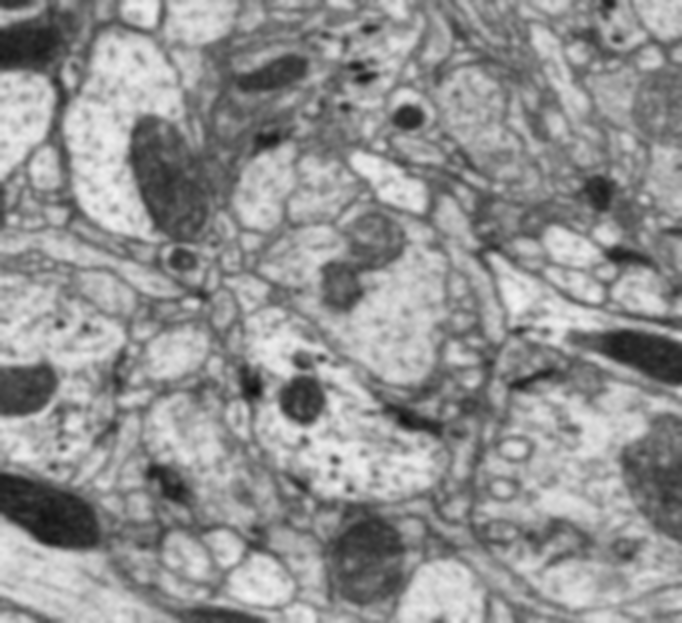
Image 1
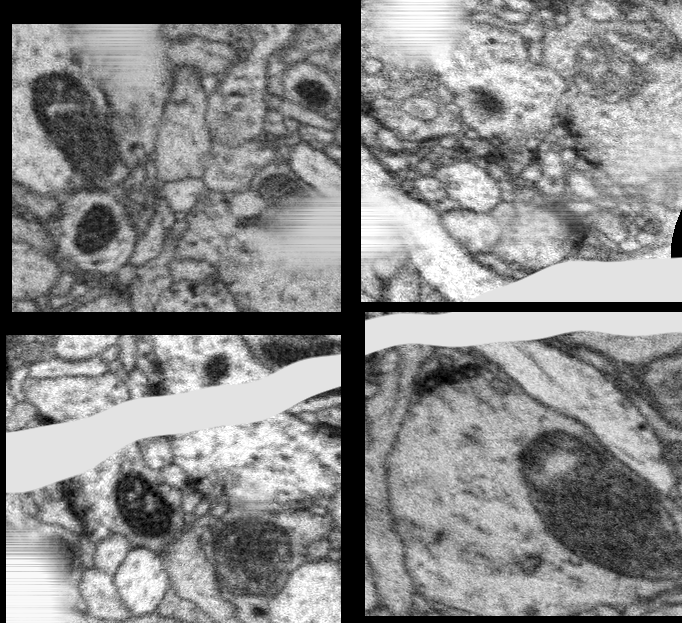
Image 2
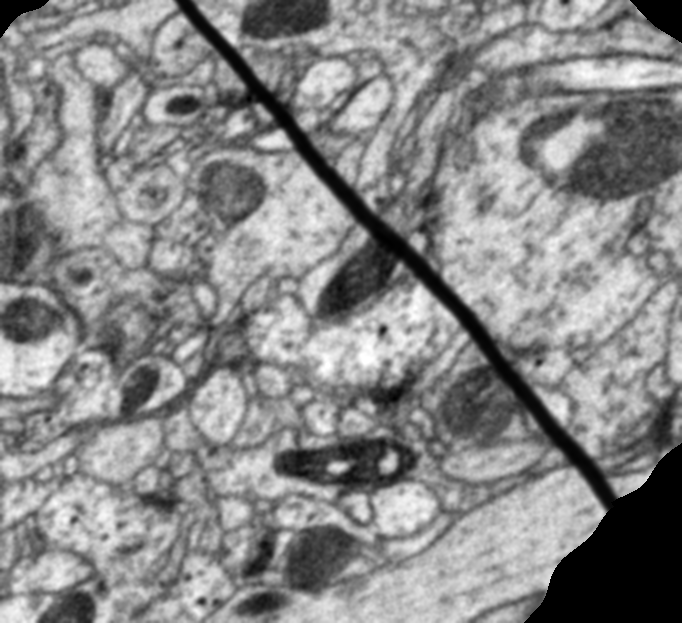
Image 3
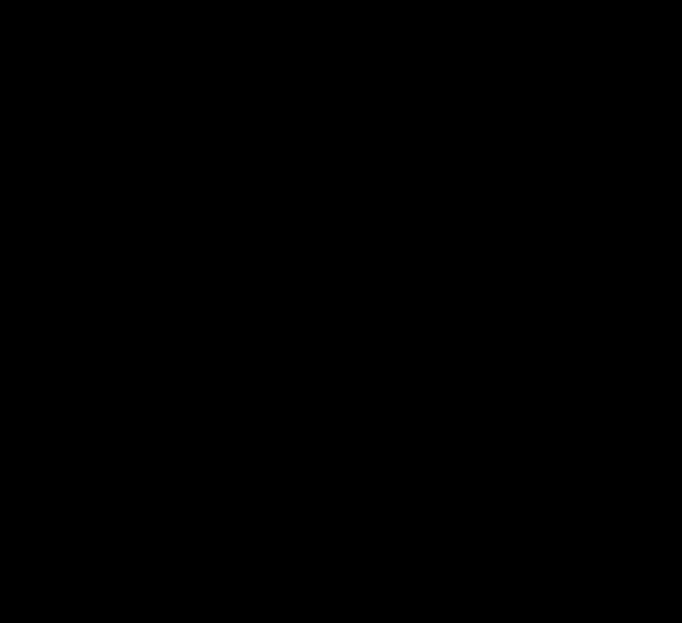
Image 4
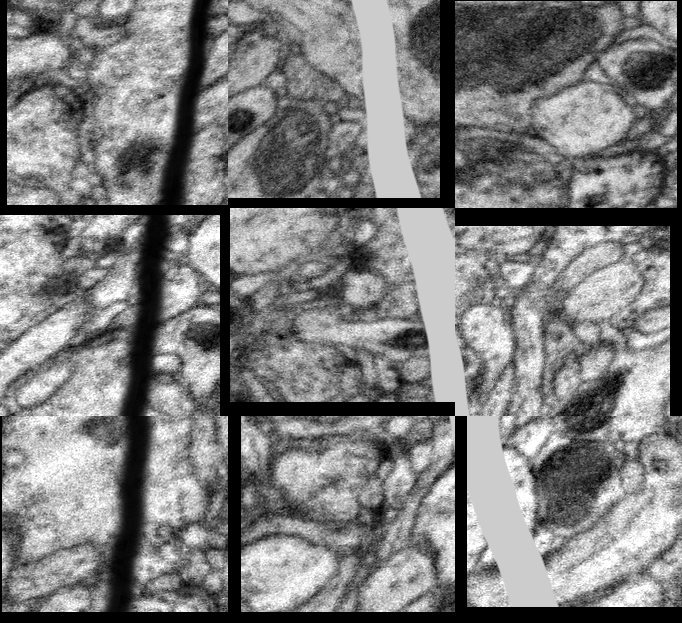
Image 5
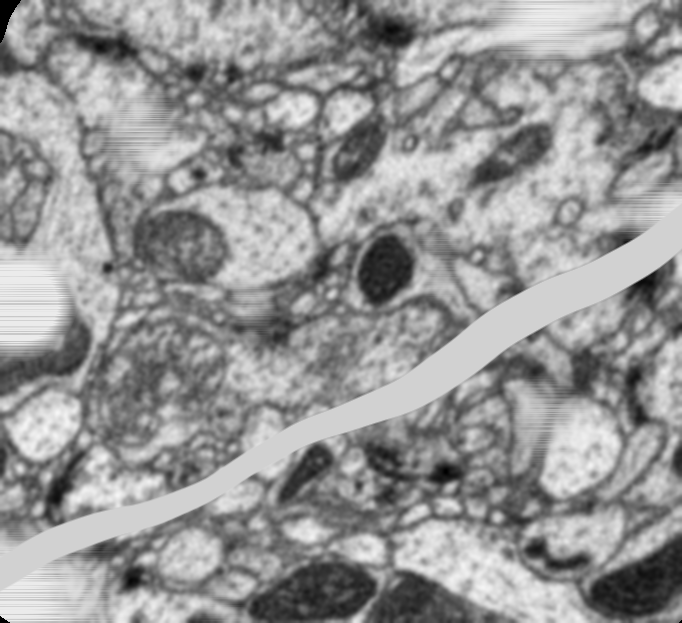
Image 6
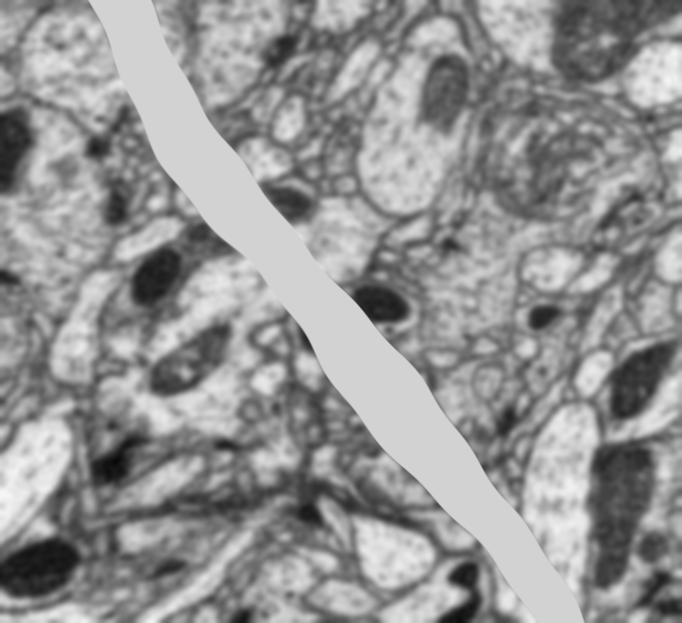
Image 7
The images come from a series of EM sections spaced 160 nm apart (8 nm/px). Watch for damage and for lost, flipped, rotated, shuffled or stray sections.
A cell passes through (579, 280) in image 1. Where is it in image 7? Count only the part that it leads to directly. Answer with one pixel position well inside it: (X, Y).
(258, 161)

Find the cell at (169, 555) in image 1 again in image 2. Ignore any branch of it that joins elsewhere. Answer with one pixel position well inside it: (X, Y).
(98, 589)

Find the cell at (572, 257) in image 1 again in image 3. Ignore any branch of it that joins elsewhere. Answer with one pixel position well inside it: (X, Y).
(316, 88)

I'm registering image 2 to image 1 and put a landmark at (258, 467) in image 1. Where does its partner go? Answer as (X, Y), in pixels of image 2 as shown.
(156, 480)

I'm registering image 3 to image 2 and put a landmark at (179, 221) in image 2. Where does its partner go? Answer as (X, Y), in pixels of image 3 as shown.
(190, 285)

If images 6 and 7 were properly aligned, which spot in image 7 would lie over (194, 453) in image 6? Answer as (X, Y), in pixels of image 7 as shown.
(606, 222)

